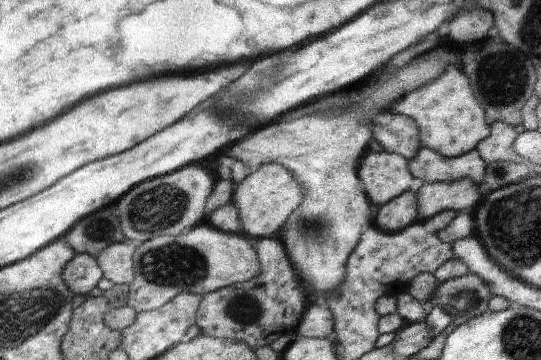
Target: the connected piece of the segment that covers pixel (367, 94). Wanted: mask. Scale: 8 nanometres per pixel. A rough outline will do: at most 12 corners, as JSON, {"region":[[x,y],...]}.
{"region":[[407,58],[345,110],[253,129],[223,153],[285,166],[306,193],[283,224],[318,302],[369,222],[357,178],[373,118],[459,60]]}

